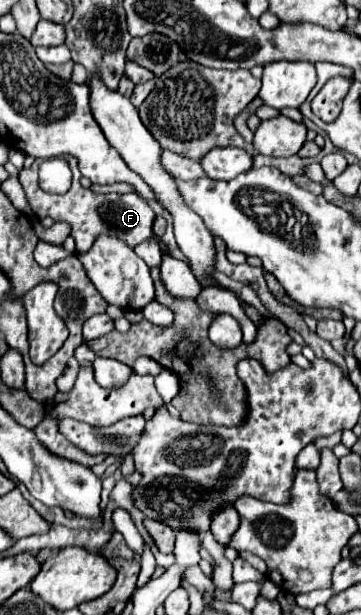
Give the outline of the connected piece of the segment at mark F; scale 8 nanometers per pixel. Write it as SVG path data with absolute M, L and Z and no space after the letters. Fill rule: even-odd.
M63 155L63 157L67 159L67 163L69 163L73 174L71 188L65 195L53 195L53 193L47 193L47 191L43 191L39 187L39 183L37 183L37 169L43 163L39 159L35 159L29 169L21 169L19 171L19 181L21 181L21 185L23 185L25 193L27 193L27 199L31 203L33 213L39 219L43 219L45 215L49 215L55 221L65 221L65 223L71 225L71 229L73 229L71 235L75 237L77 253L85 253L87 249L91 249L91 245L93 245L93 241L95 241L95 237L99 233L107 233L107 235L119 237L119 239L127 241L127 245L131 245L131 247L135 247L137 243L145 241L149 237L155 237L153 231L151 231L155 213L145 203L145 199L141 199L137 193L97 195L91 189L85 189L80 183L81 173L78 169L77 159L73 155Z

